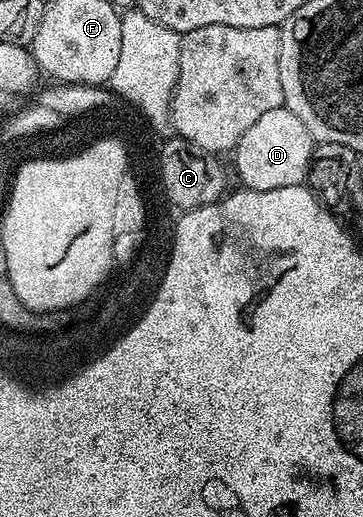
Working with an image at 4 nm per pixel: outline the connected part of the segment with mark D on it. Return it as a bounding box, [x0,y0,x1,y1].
[236,106,313,191]

